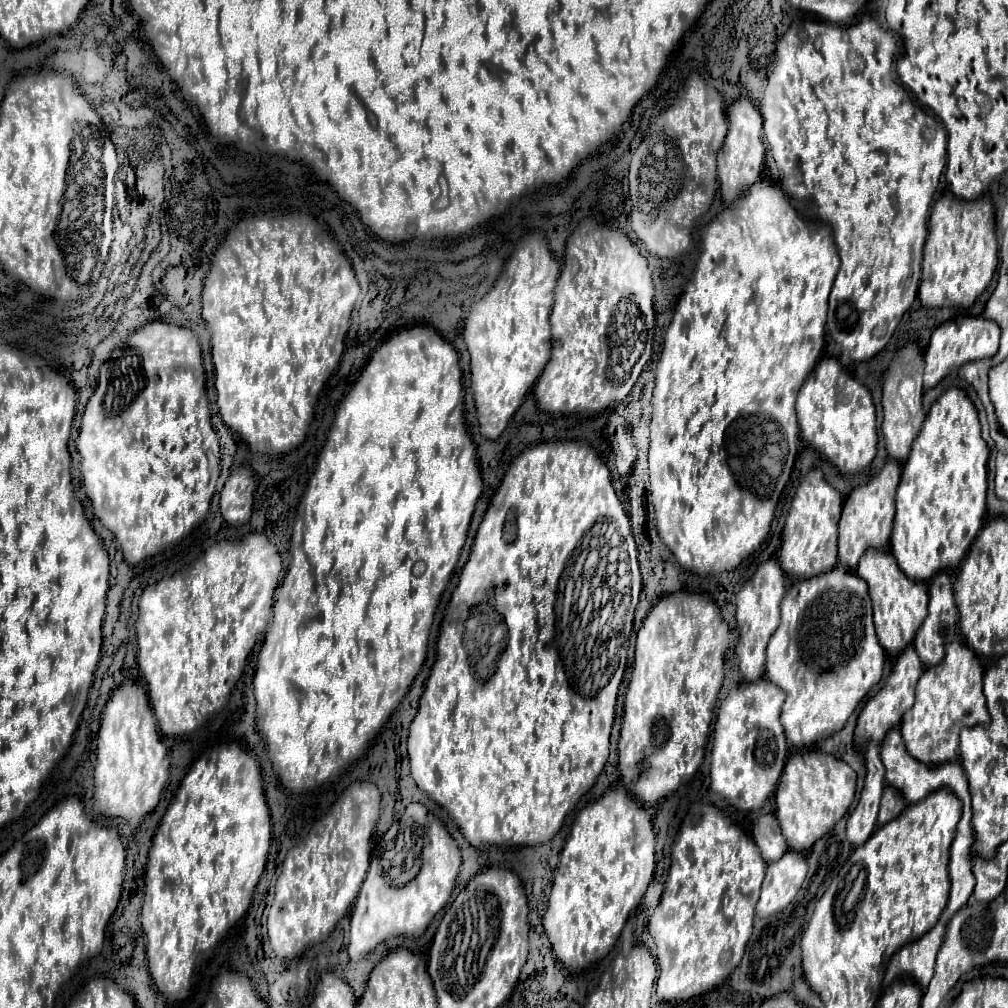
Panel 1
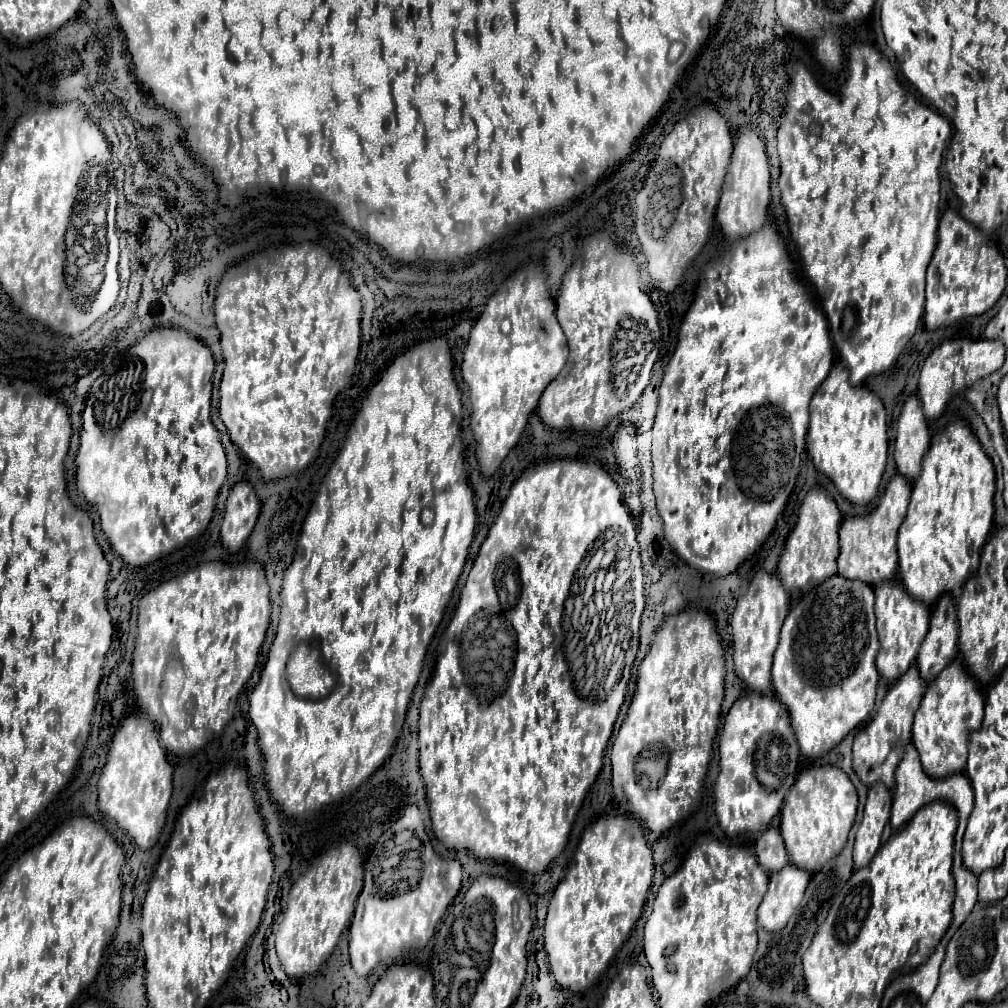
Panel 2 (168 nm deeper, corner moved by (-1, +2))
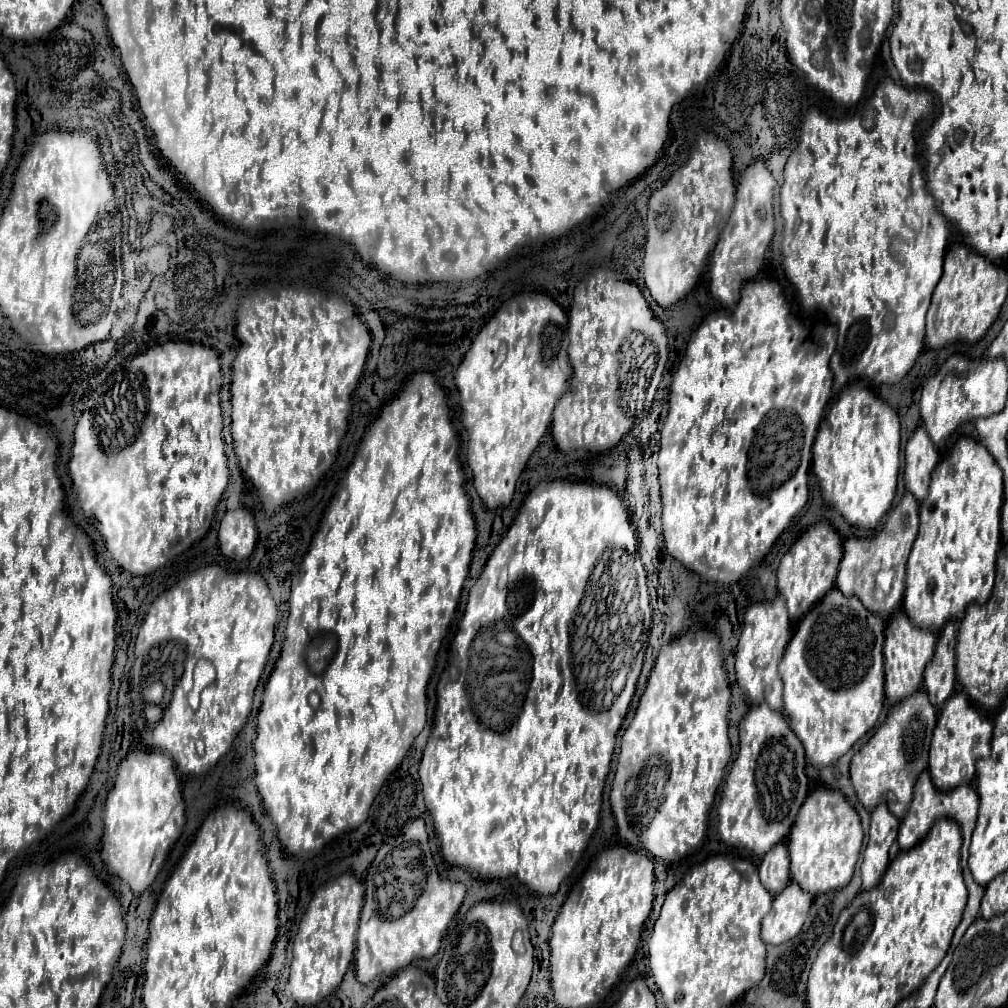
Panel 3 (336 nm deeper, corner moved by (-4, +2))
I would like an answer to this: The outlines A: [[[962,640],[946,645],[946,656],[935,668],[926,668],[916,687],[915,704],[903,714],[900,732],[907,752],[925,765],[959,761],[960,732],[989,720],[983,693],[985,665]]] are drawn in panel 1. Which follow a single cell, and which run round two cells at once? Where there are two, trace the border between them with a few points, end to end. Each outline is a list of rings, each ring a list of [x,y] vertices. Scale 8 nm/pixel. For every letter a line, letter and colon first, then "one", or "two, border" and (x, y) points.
A: one

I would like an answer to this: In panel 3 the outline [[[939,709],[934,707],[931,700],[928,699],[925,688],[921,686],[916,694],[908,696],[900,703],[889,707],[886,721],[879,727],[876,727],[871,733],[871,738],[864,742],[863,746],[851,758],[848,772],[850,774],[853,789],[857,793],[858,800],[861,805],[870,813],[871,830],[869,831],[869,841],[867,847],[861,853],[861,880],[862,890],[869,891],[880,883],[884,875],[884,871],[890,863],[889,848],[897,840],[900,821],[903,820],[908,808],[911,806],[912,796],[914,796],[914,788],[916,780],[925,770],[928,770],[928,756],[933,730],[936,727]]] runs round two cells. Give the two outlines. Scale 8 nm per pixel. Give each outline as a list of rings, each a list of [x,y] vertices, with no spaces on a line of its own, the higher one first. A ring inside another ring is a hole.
[[[921,686],[916,694],[910,695],[907,699],[900,700],[900,703],[889,707],[889,714],[886,716],[885,723],[876,727],[871,733],[871,738],[864,742],[861,749],[853,755],[850,766],[848,766],[850,780],[858,800],[869,812],[877,807],[886,806],[898,821],[903,820],[911,806],[916,780],[919,779],[922,772],[928,770],[930,743],[933,730],[936,727],[938,712],[939,709],[932,705],[925,688]]]
[[[886,806],[873,809],[870,817],[869,841],[859,861],[863,891],[869,891],[880,883],[890,863],[889,848],[897,840],[900,827],[900,821]]]

